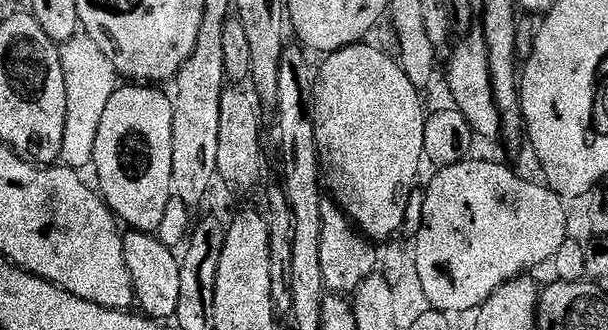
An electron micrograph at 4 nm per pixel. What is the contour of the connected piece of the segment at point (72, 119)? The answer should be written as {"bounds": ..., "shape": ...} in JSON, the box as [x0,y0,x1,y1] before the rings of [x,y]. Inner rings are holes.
{"bounds":[60,33,118,169],"shape":[[[77,33],[60,47],[62,73],[66,81],[66,137],[60,159],[63,166],[85,169],[93,166],[94,141],[98,141],[98,125],[102,113],[118,86],[116,66],[106,57],[104,50],[89,35]]]}

